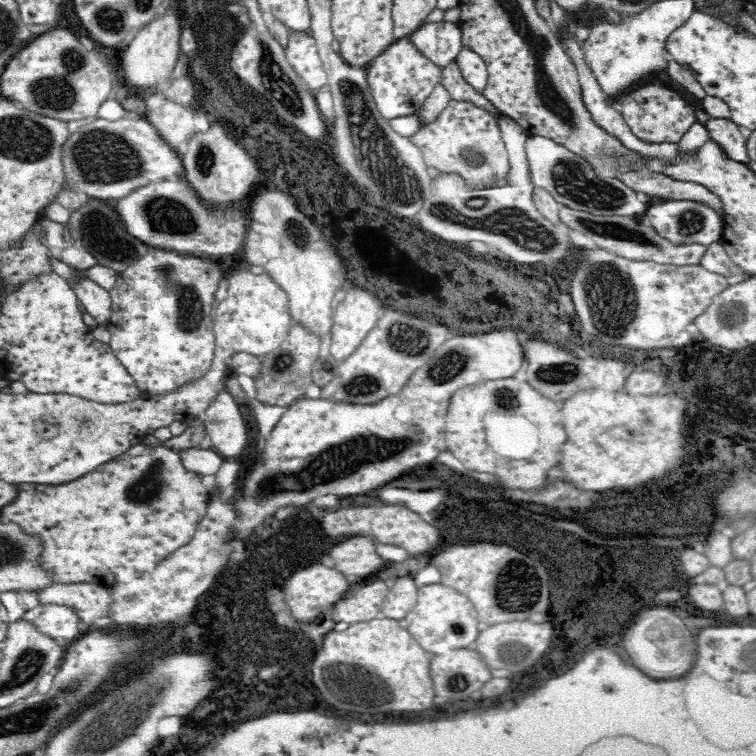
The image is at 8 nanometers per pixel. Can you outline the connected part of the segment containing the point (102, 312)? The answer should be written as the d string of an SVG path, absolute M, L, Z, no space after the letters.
M79 276L78 280L74 280L70 284L83 310L91 314L98 321L98 324L106 324L111 314L109 292L86 276Z

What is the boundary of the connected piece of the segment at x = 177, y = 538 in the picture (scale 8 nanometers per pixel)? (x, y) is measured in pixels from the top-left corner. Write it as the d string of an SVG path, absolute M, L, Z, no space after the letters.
M140 442L72 482L56 486L16 485L17 500L4 506L1 516L5 521L16 521L28 533L38 533L42 537L42 565L54 571L56 582L90 583L108 588L138 579L192 540L209 502L208 488L200 477L184 465L176 451Z

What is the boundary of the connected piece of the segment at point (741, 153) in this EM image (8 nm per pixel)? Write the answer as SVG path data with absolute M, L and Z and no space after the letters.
M708 118L704 124L710 138L717 142L732 160L748 165L749 156L746 152L746 136L740 132L740 125L731 118Z

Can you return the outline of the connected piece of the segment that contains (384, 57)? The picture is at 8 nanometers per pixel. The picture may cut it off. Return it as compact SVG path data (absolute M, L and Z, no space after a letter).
M410 35L390 43L365 67L365 80L382 118L389 121L394 118L418 116L426 98L432 94L432 90L439 82L440 69L440 66L416 48Z

